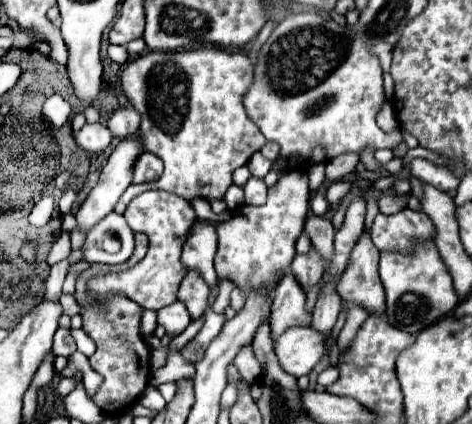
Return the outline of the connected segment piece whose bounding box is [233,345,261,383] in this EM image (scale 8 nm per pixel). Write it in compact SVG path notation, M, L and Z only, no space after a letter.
M251 345L243 347L243 353L239 353L233 363L235 363L237 371L241 373L241 377L243 377L245 381L249 381L249 383L257 381L257 377L261 375L261 367L259 367L259 361L255 359L255 355L253 355Z

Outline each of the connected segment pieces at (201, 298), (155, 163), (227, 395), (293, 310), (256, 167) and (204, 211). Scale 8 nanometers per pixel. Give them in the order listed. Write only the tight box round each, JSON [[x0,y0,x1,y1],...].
[[177,273,209,319],[133,153,163,183],[221,383,239,407],[271,273,311,335],[247,151,271,177],[192,198,232,222]]

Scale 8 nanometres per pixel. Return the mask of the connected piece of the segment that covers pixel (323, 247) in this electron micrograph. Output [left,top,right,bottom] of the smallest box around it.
[305,217,335,263]

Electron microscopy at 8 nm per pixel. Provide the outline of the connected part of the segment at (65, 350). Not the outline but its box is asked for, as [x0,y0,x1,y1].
[53,329,77,357]

